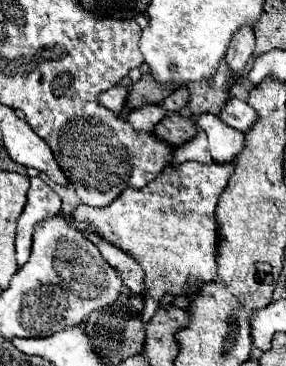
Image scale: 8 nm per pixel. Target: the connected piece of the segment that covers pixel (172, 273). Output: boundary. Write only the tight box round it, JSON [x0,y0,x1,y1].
[70,161,230,323]

